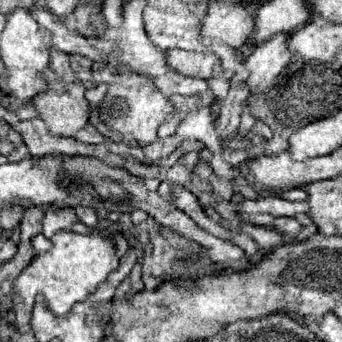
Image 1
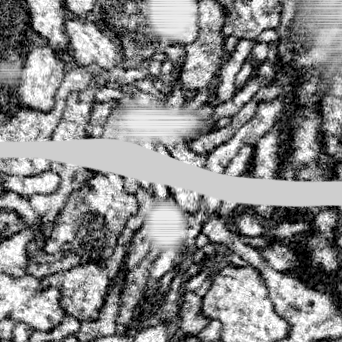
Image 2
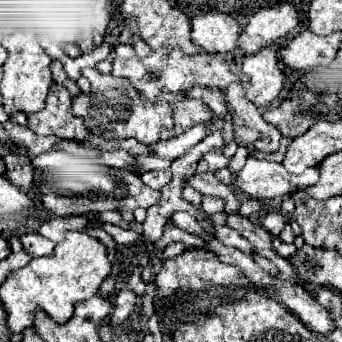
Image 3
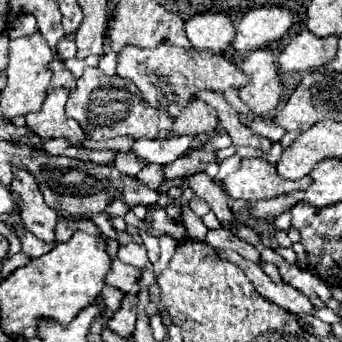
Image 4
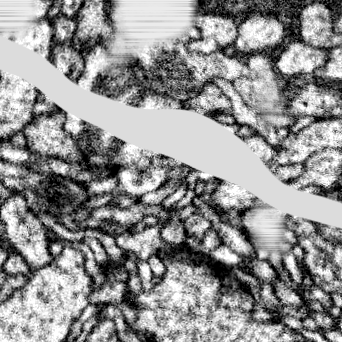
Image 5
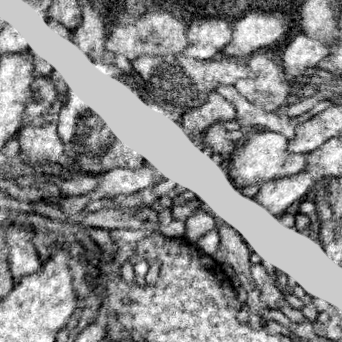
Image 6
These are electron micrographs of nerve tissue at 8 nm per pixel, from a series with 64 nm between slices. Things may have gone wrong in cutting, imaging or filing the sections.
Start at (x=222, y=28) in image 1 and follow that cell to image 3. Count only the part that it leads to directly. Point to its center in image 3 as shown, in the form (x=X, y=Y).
(x=214, y=33)

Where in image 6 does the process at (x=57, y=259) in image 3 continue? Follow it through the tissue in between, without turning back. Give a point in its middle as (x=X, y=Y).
(x=11, y=341)

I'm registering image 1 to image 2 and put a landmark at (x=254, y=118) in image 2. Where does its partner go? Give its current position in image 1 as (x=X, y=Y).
(x=226, y=248)

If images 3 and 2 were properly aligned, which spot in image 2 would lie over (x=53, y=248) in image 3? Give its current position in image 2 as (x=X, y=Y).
(x=216, y=321)

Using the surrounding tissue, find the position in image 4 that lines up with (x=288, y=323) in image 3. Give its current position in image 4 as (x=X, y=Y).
(x=284, y=319)

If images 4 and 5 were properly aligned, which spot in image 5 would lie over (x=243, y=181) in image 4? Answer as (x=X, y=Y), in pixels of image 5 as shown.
(x=236, y=193)

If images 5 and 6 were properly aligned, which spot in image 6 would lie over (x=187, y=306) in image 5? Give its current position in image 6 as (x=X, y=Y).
(x=179, y=301)

